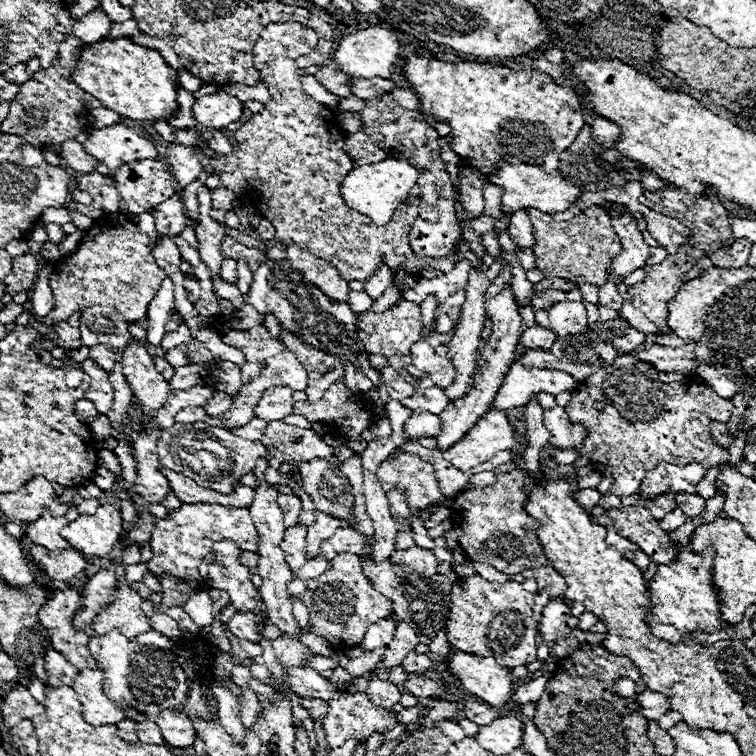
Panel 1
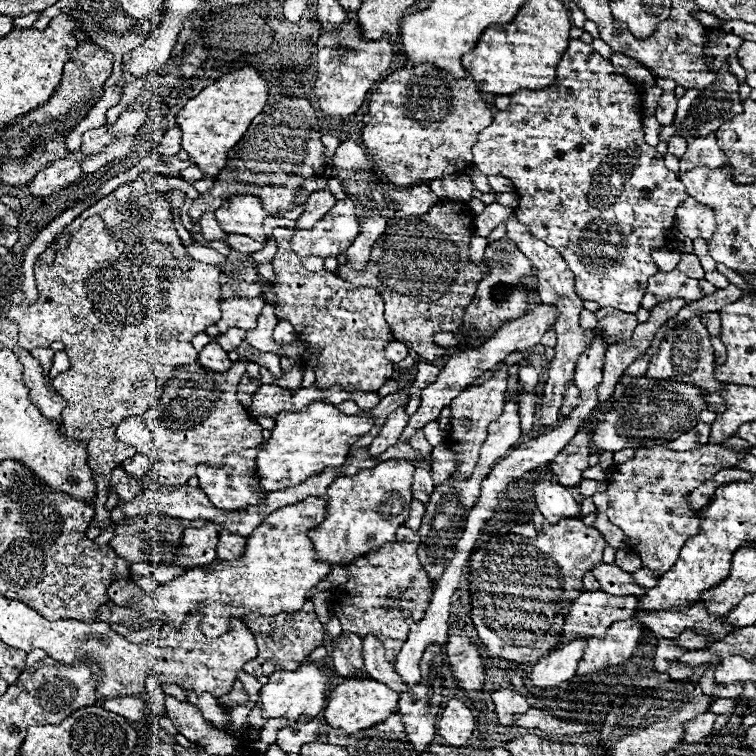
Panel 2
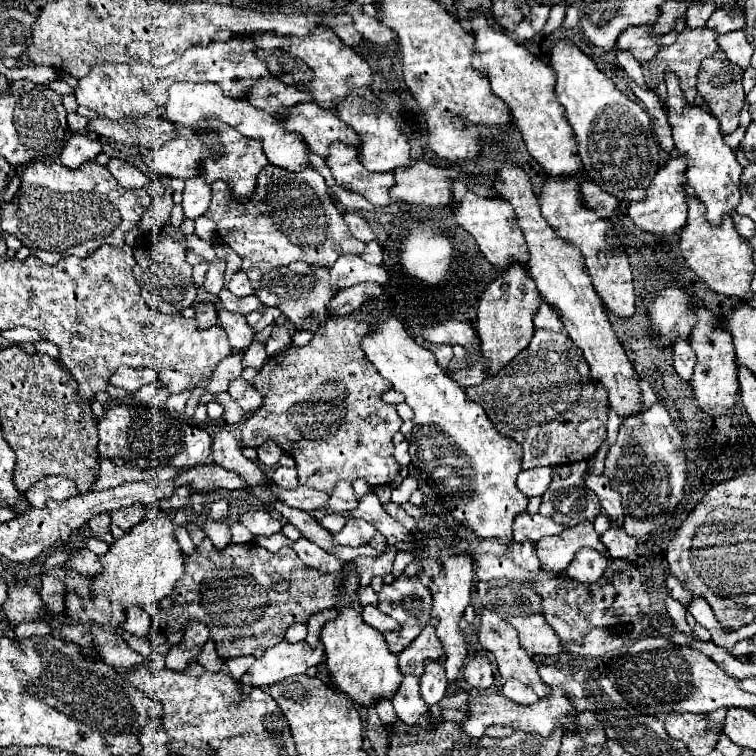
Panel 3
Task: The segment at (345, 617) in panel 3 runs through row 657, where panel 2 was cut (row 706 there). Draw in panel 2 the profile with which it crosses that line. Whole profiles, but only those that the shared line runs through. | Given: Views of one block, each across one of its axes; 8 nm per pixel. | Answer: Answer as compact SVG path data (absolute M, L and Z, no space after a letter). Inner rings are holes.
M350 676L328 694L324 718L332 728L342 728L346 734L354 734L358 730L372 728L372 726L384 722L390 714L394 714L398 708L398 698L400 698L400 694L386 688L386 684L380 684L380 682L376 682L372 678L364 678L364 676Z

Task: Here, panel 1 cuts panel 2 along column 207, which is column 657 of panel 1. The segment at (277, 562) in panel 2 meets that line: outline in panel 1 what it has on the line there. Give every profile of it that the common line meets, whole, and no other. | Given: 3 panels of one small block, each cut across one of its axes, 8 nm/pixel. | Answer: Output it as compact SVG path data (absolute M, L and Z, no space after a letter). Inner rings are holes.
M712 548L702 554L682 550L672 564L658 564L658 572L646 584L652 600L652 614L648 624L656 636L668 640L670 644L678 644L682 636L692 632L714 634L732 628L720 620L720 598L712 584L714 556L716 554Z

